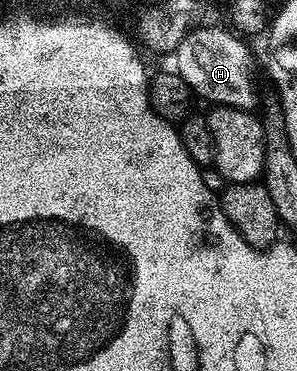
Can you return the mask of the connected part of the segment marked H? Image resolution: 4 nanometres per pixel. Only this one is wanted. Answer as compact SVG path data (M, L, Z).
M215 28L206 30L207 39L188 38L175 50L174 70L198 98L200 95L208 99L208 104L254 112L259 103L259 87L255 84L255 59L235 31Z

